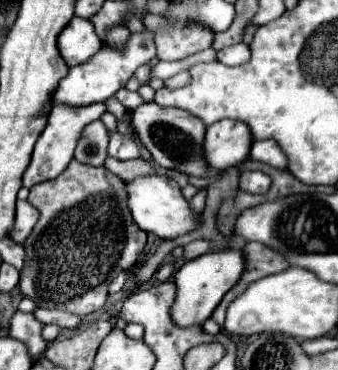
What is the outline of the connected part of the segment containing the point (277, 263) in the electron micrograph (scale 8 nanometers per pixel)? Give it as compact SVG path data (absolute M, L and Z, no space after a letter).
M247 243L241 253L245 255L245 271L241 275L241 279L235 283L235 287L231 291L227 291L227 295L223 297L223 301L219 303L219 307L213 311L211 319L223 327L223 319L225 319L225 311L229 307L229 303L241 295L249 283L279 273L283 269L287 269L287 263L283 261L283 257L279 257L279 253L271 253L271 249L267 249L265 245L259 243Z

